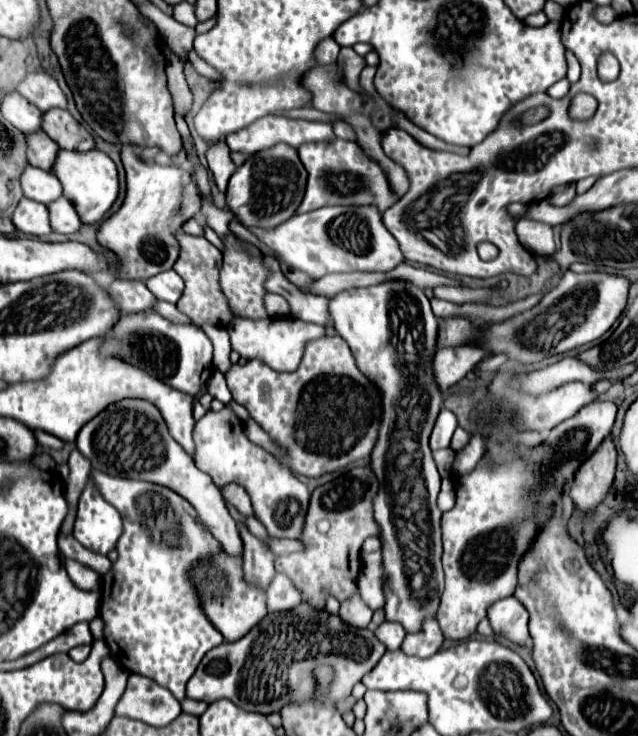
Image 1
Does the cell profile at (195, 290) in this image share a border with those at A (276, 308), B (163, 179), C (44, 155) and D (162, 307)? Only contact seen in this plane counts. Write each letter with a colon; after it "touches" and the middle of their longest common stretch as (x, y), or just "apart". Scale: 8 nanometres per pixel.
A: apart
B: touches (179, 248)
C: apart
D: touches (183, 313)

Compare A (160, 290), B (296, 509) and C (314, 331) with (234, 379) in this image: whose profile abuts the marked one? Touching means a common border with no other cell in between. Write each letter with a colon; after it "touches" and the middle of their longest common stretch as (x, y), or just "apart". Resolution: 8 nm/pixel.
A: apart
B: touches (283, 465)
C: touches (299, 363)

